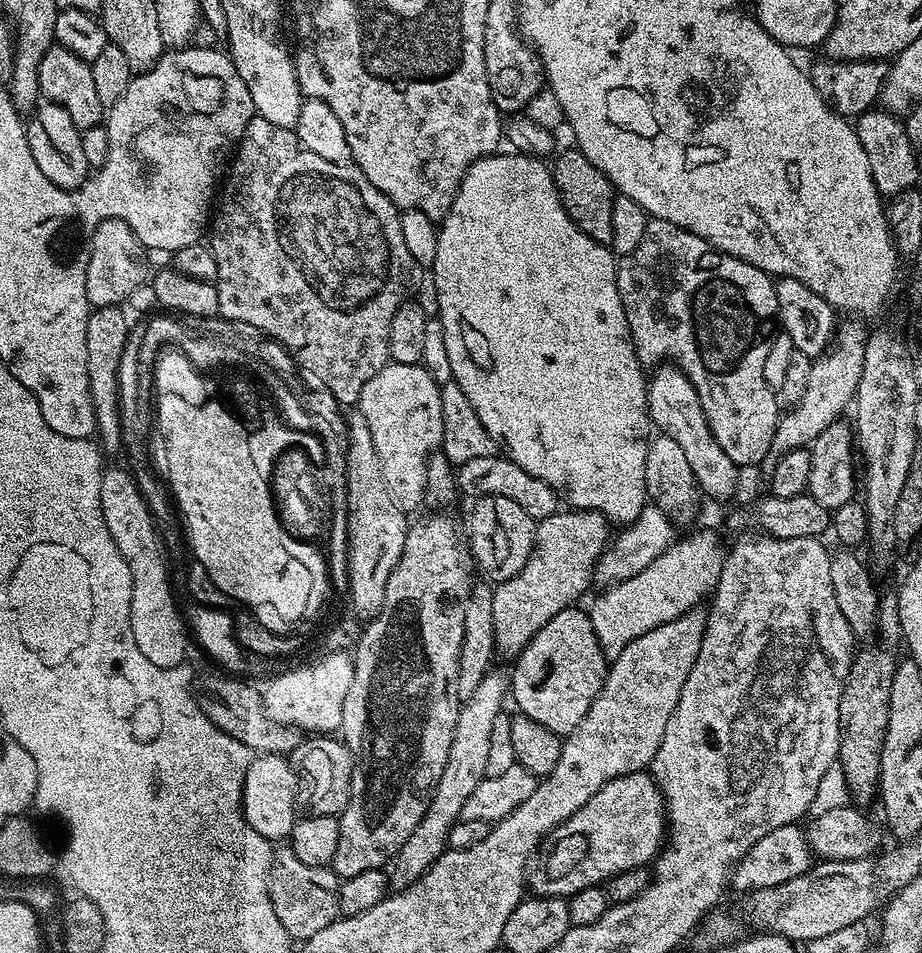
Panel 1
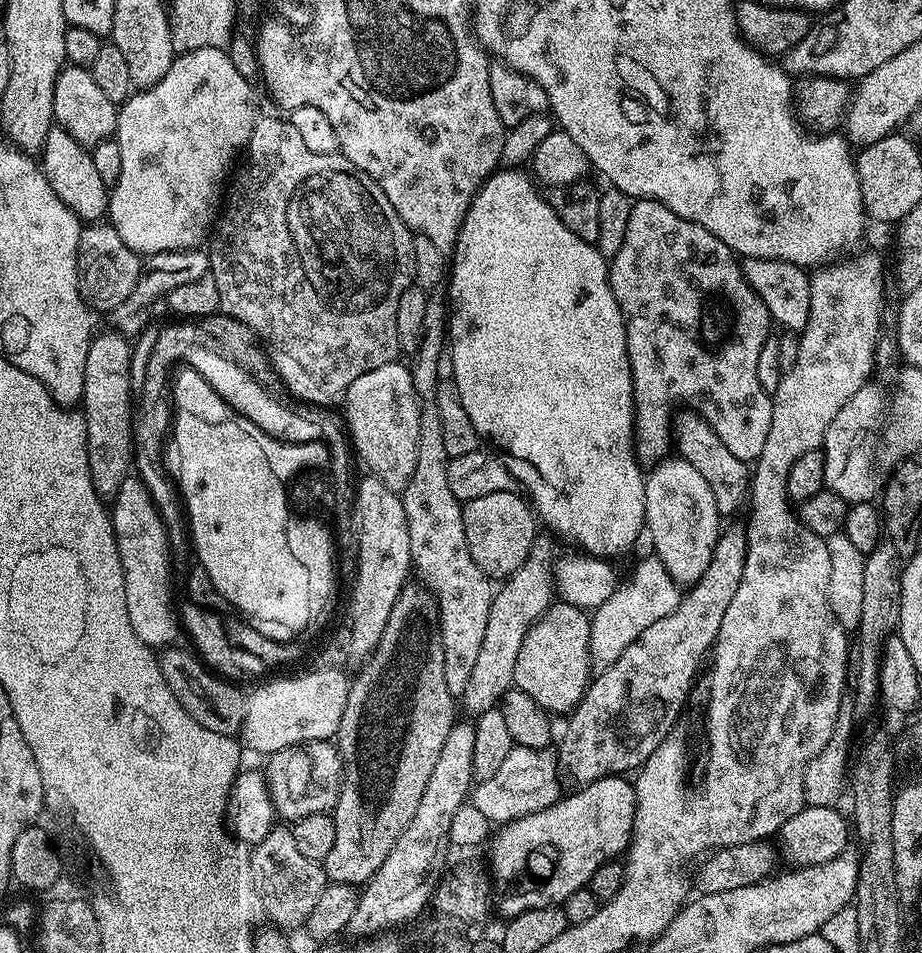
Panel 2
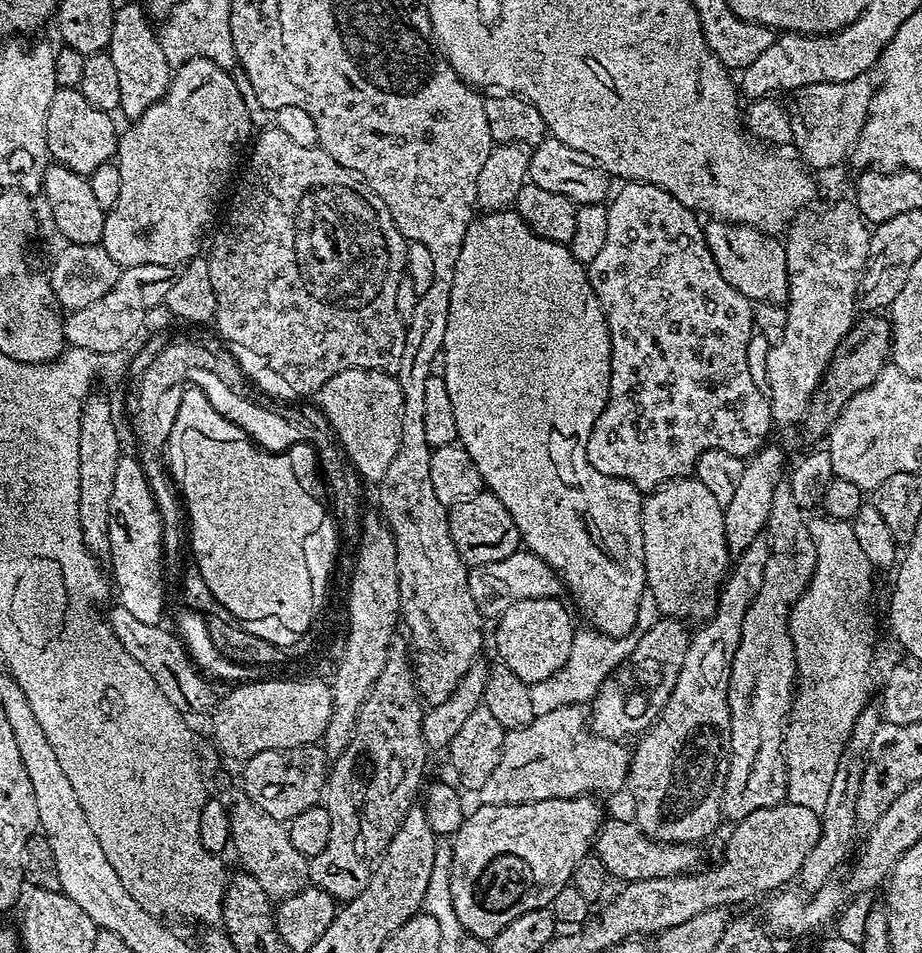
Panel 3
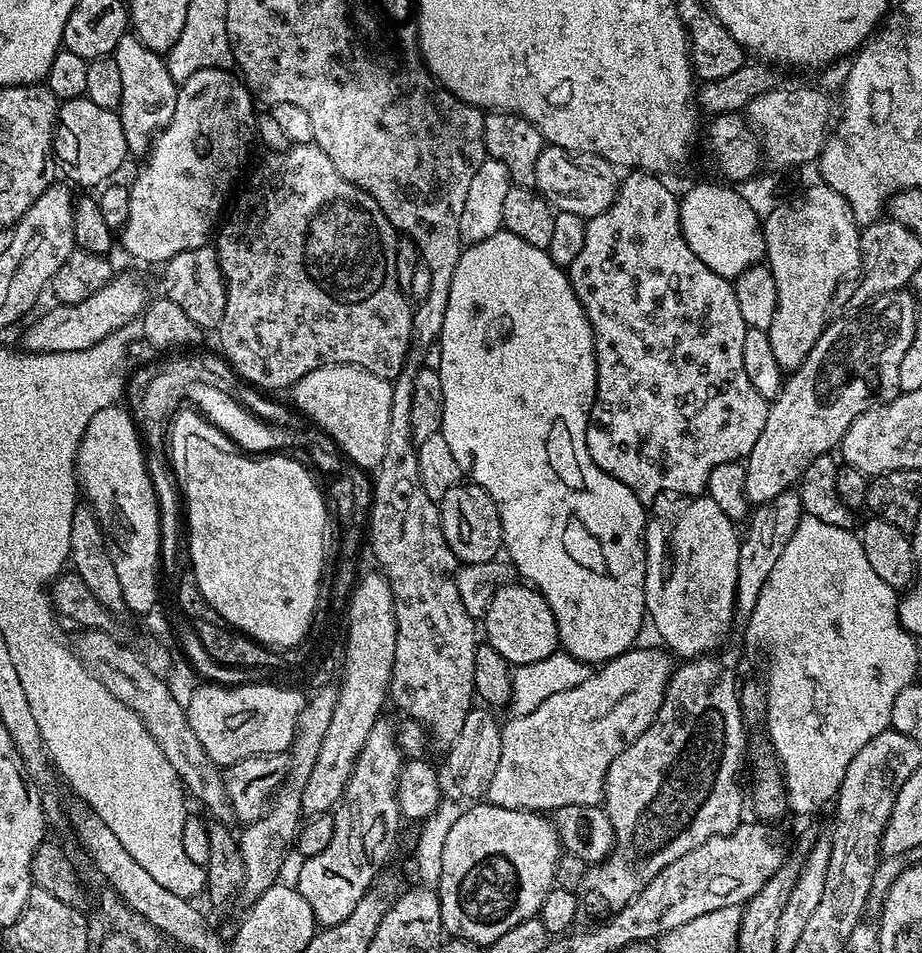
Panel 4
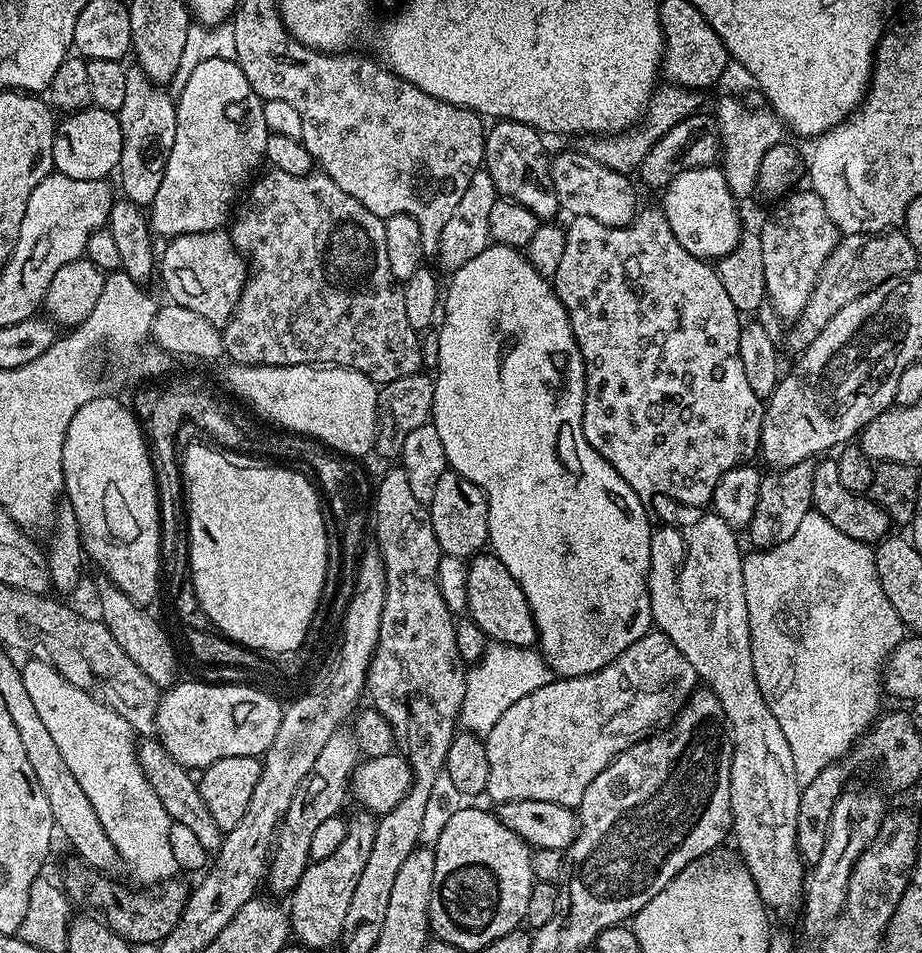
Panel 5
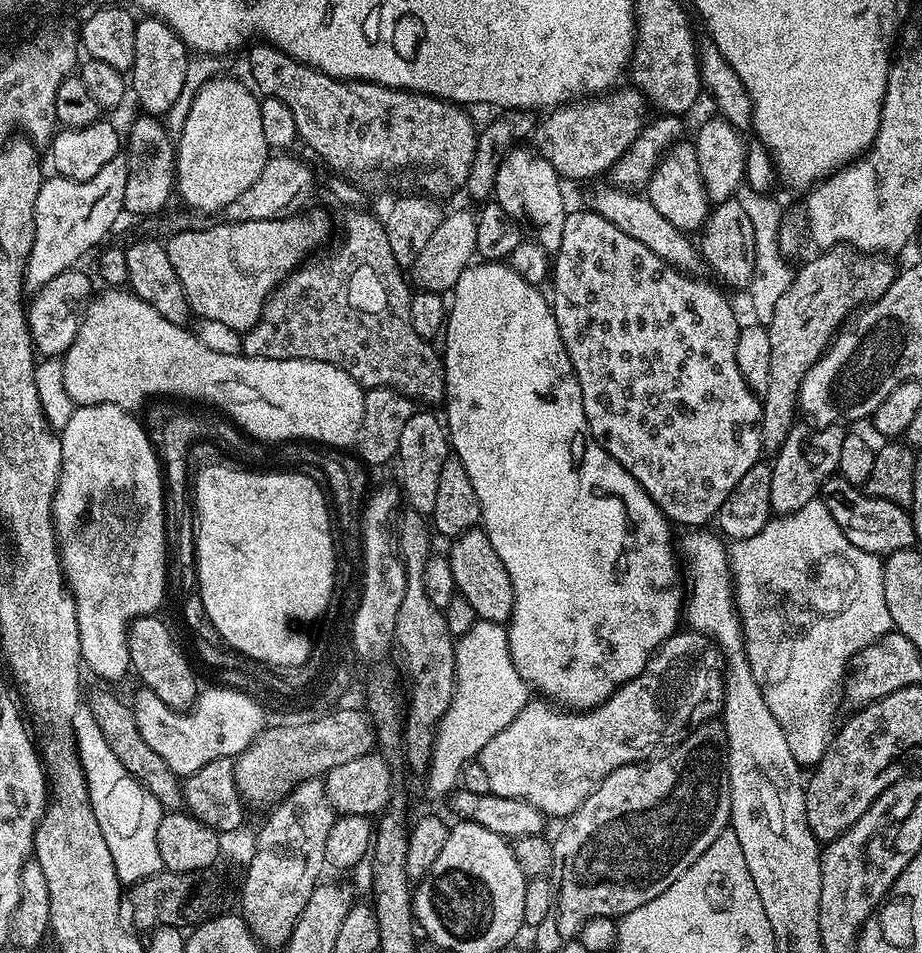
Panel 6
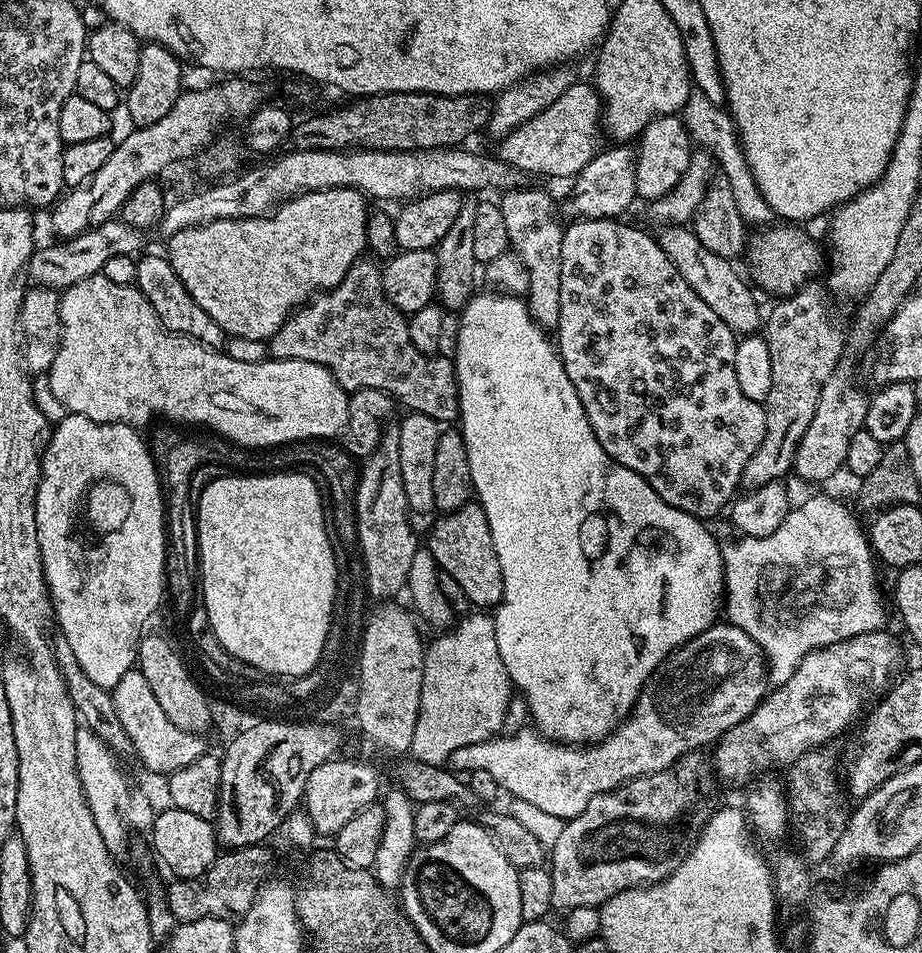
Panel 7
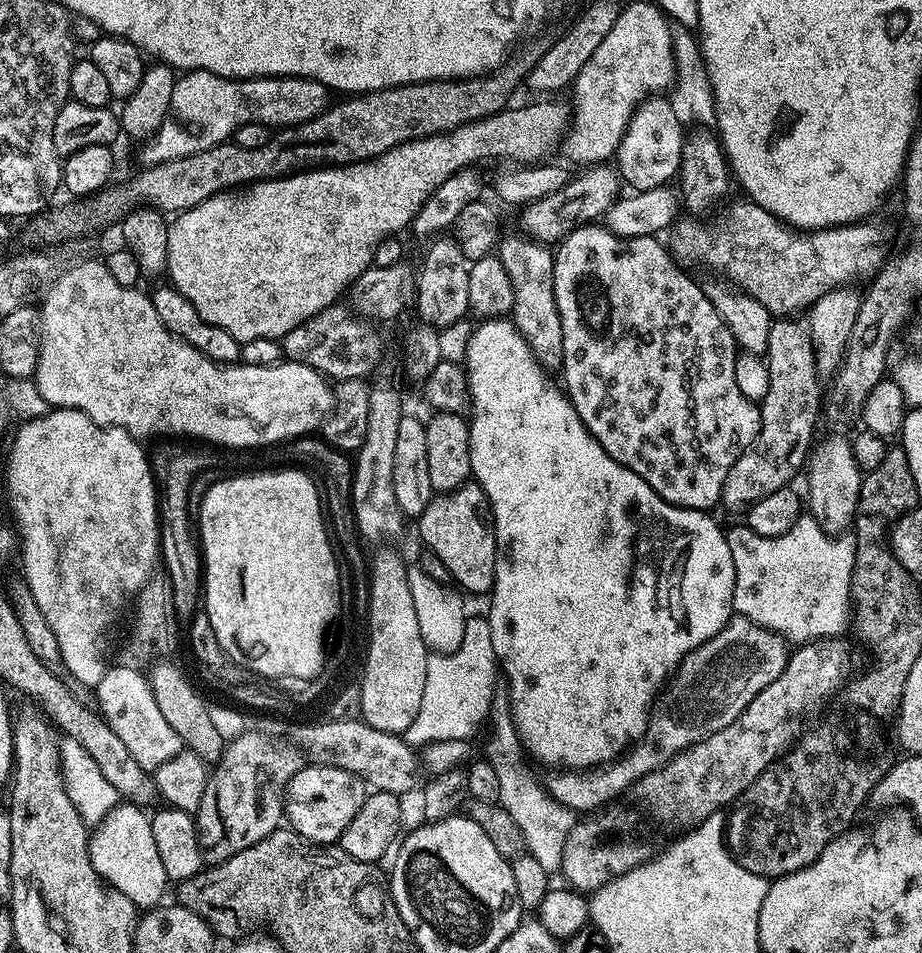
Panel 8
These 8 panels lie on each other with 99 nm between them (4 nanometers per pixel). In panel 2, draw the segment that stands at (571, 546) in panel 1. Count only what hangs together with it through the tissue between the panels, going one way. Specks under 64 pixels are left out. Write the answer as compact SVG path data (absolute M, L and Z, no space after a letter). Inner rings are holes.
M548 534L537 535L526 562L522 562L522 566L495 589L490 618L486 618L486 634L482 634L478 659L474 661L462 693L462 708L469 712L469 717L481 716L486 710L497 707L513 687L514 662L522 638L526 638L529 626L554 603L554 561L558 553L551 539L553 537Z

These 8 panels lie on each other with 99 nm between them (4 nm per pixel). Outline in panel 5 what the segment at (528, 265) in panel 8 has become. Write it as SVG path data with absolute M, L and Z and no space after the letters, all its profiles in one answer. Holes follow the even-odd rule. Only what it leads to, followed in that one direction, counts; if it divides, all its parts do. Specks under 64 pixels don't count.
M500 118L493 124L496 125L493 128L491 125L484 137L483 167L490 178L494 178L497 193L503 199L526 206L526 210L530 210L542 222L555 221L556 212L561 211L561 206L552 185L550 156L541 133L517 120Z

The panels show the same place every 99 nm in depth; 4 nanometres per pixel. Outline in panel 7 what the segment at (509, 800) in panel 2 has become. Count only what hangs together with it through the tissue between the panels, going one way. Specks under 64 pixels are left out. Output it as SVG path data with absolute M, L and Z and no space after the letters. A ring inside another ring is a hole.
M717 622L713 624L712 627L707 628L702 634L698 634L694 639L687 640L682 647L673 650L673 652L656 667L652 676L645 682L644 688L640 692L640 697L636 700L636 705L632 707L630 715L621 720L619 726L616 727L606 739L597 740L587 746L577 746L575 744L550 741L531 727L525 726L519 732L500 734L490 740L474 742L470 746L458 746L458 748L450 754L446 764L451 771L457 774L463 774L463 772L465 772L465 774L474 772L490 774L490 778L494 778L496 785L505 793L509 792L510 797L521 800L522 802L528 802L533 806L538 806L539 809L546 811L548 814L552 814L556 818L567 822L573 820L575 816L586 808L590 802L590 798L594 798L603 792L609 792L618 787L619 784L625 784L628 780L633 780L639 776L649 776L655 772L666 770L675 760L681 760L687 752L707 749L707 744L708 747L715 745L720 737L725 736L734 726L738 726L758 707L758 705L760 705L760 701L764 699L769 684L768 666L764 658L764 652L758 646L758 642L754 642L754 638L750 638L750 634L746 634L738 626L727 622Z

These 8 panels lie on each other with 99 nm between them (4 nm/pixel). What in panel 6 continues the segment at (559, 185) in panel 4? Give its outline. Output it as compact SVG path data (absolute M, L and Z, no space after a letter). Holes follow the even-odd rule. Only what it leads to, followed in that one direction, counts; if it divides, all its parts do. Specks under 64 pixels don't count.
M607 183L599 184L585 187L588 189L584 192L583 207L587 211L596 212L602 218L606 218L606 222L618 226L618 230L622 230L622 234L630 234L630 238L642 242L642 246L646 246L651 252L658 254L658 258L662 258L673 268L689 274L700 274L700 271L705 271L705 259L694 240L692 244L693 237L689 233L683 232L678 226L666 222L666 218L662 218L662 214L658 214L658 210L654 210L647 195L623 192L622 189L613 188Z

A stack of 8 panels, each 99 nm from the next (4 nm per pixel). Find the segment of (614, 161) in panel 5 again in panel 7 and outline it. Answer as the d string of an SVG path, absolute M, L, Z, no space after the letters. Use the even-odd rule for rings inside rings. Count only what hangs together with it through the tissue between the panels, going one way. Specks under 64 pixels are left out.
M577 82L551 106L546 106L530 122L518 126L499 141L499 159L520 172L532 176L568 176L574 178L594 158L601 147L602 105L591 83Z

